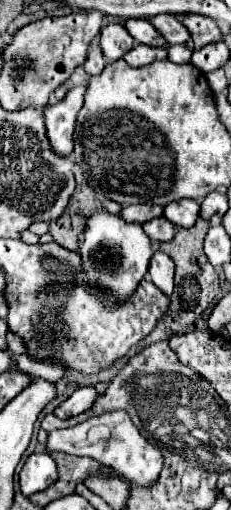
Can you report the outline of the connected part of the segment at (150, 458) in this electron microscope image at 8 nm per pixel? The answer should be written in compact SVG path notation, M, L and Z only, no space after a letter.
M127 411L105 413L99 417L91 417L71 429L57 429L49 433L47 449L95 459L111 467L115 473L123 475L133 487L153 487L163 469L163 453L139 433Z

